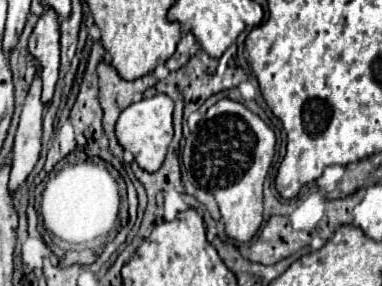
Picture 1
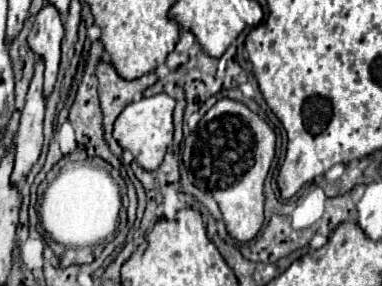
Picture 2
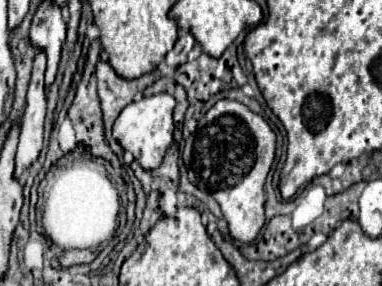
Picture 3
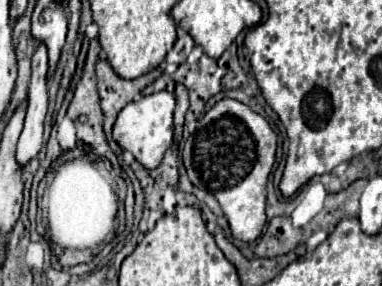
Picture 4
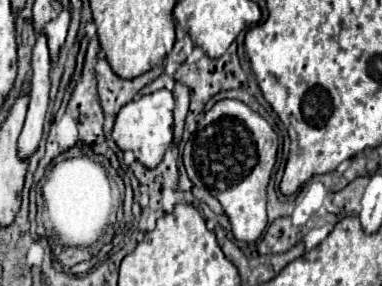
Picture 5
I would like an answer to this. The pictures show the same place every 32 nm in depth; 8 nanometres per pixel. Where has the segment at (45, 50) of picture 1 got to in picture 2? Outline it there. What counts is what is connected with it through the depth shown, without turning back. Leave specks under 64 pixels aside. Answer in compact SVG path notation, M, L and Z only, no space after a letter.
M44 4L42 10L36 14L34 26L28 36L28 46L46 62L44 96L52 92L52 86L56 82L62 38L64 38L64 22L62 22L60 12L56 12L52 4Z

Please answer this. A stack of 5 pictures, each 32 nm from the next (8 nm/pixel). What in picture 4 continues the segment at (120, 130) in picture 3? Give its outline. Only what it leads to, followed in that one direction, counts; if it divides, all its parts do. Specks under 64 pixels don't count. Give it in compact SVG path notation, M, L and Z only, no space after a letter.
M166 90L142 96L140 100L134 100L126 104L114 124L114 140L122 150L130 150L134 158L144 166L144 168L156 168L162 162L164 152L172 144L172 112L174 112L174 96Z

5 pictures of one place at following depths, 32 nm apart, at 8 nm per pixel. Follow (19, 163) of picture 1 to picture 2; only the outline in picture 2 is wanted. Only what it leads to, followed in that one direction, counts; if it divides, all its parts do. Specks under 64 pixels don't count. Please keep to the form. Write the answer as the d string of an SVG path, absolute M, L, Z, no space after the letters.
M38 58L38 62L34 64L34 76L26 96L26 106L22 110L20 128L16 134L16 156L14 156L16 164L12 172L14 184L18 184L20 178L30 172L32 164L38 162L42 150L42 122L46 110L42 82L44 82L44 60Z

